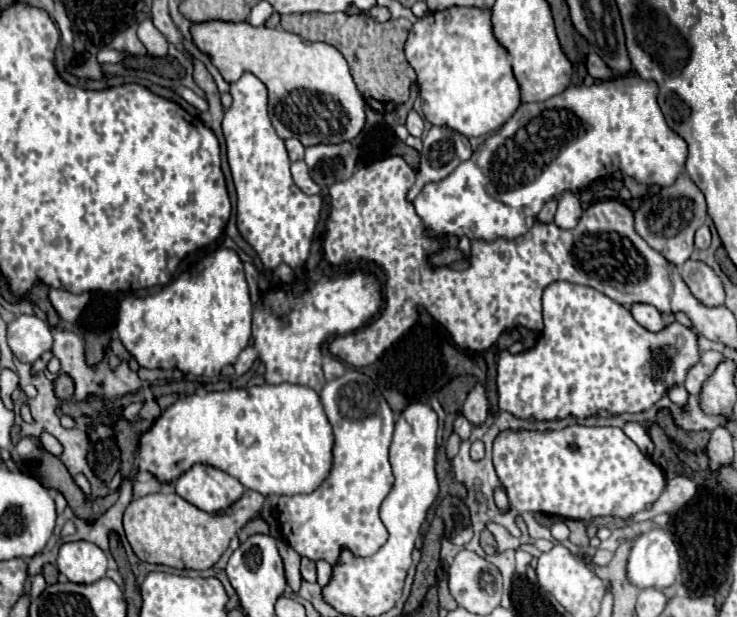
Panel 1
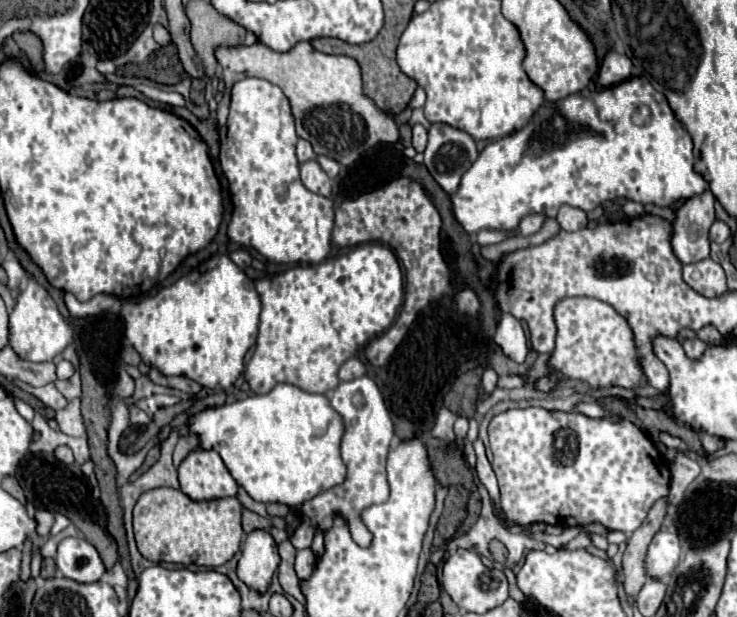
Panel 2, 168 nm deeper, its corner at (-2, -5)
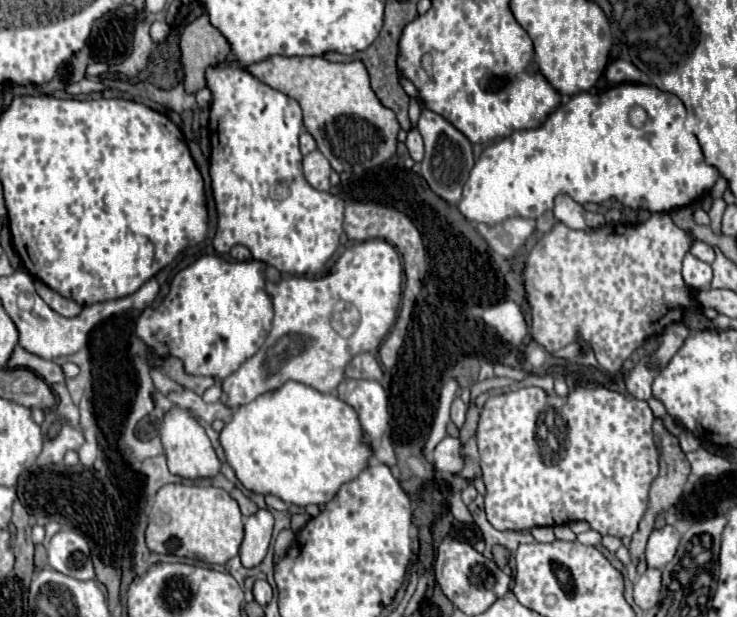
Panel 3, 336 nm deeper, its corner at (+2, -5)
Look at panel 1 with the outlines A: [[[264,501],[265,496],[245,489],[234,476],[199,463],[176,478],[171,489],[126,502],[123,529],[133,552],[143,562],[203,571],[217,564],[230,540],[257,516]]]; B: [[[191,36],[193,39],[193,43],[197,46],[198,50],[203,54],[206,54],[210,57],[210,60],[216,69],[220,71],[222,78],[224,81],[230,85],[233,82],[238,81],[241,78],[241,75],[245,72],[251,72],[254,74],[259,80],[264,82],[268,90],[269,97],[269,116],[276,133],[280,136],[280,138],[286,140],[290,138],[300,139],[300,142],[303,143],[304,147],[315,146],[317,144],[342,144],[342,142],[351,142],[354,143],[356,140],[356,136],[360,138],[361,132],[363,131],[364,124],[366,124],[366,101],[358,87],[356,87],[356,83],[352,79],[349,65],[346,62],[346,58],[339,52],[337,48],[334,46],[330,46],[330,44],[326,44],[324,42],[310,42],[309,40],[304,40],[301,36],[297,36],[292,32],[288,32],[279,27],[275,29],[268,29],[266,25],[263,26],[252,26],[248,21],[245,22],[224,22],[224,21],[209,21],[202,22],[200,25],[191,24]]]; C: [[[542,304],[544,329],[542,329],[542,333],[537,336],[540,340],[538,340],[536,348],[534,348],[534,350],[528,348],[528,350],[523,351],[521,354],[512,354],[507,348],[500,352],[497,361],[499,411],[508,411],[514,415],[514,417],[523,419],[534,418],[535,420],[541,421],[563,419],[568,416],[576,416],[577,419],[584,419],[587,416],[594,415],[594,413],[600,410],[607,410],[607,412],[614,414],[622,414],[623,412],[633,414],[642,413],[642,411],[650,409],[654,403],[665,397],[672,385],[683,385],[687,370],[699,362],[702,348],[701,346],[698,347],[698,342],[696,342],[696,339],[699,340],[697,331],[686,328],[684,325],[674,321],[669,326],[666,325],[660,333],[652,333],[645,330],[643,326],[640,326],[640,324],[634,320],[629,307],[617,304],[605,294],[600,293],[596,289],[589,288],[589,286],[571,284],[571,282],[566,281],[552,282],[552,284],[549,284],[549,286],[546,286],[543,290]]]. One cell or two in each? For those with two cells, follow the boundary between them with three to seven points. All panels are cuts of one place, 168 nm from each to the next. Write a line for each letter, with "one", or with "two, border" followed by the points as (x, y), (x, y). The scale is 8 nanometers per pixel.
A: two, border (244, 488), (239, 496), (229, 505), (212, 513), (193, 505), (171, 489)
B: one
C: one

